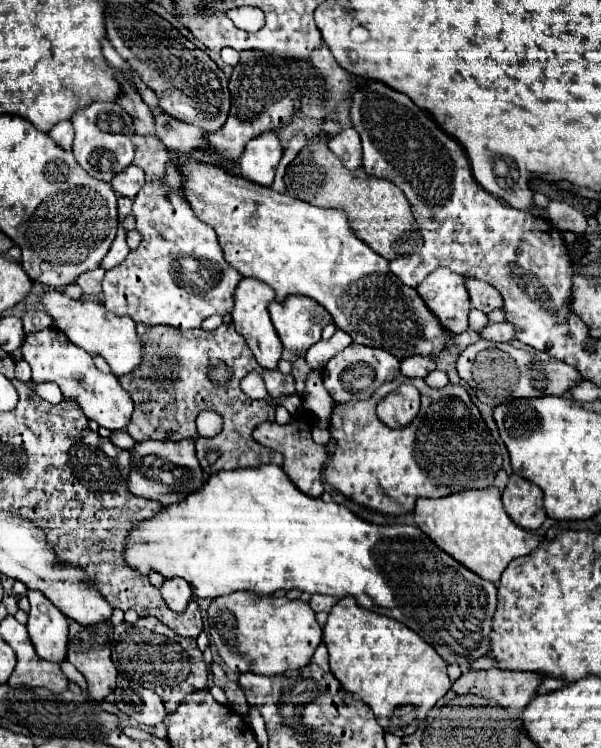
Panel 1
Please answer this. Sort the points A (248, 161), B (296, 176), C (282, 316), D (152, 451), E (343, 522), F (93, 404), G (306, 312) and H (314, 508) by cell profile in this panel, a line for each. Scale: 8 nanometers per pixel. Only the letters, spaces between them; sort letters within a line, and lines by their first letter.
A
B
C G
D
E H
F

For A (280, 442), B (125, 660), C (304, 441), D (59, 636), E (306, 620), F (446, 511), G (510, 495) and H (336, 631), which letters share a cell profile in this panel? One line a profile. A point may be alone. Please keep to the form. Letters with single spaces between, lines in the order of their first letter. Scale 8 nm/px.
A C
B
D
E
F
G
H

